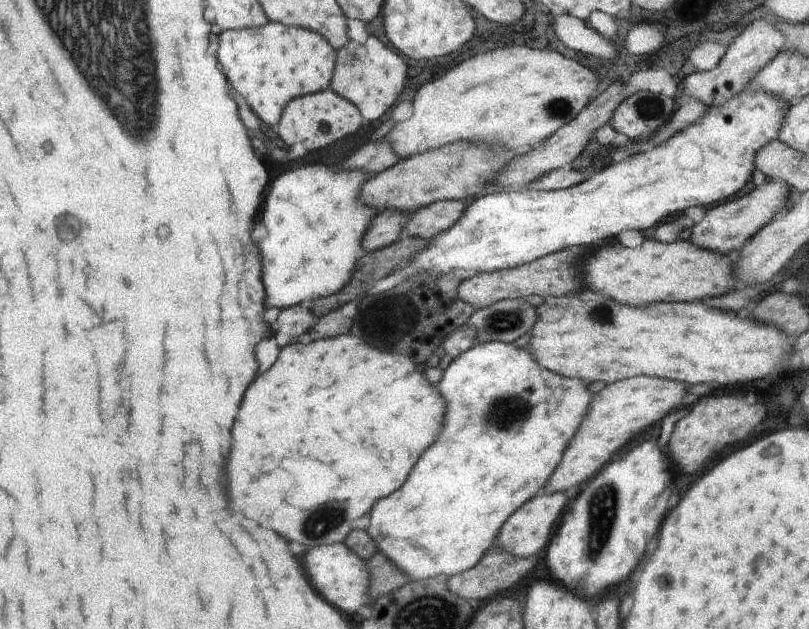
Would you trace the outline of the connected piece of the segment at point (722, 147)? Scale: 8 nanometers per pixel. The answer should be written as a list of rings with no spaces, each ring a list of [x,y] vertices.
[[[745,88],[722,104],[707,107],[706,112],[690,126],[644,147],[640,152],[623,154],[595,176],[570,188],[556,191],[524,188],[522,192],[483,194],[465,208],[461,221],[429,240],[427,248],[416,254],[405,268],[409,276],[420,271],[444,275],[455,269],[468,274],[508,269],[564,249],[581,247],[593,250],[600,240],[615,241],[622,230],[648,230],[668,214],[682,214],[691,206],[724,202],[751,180],[756,153],[779,138],[788,108],[787,102],[774,93]]]

